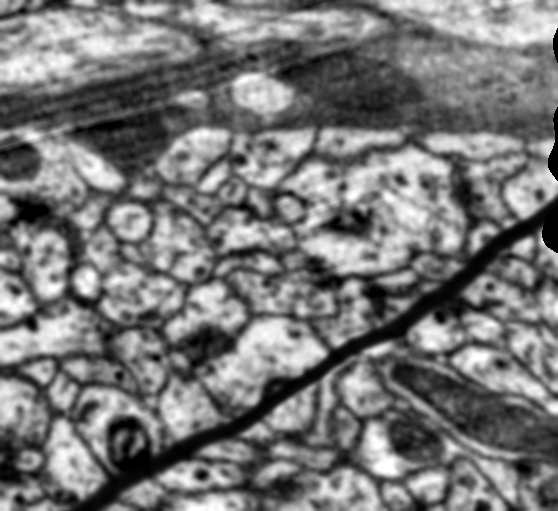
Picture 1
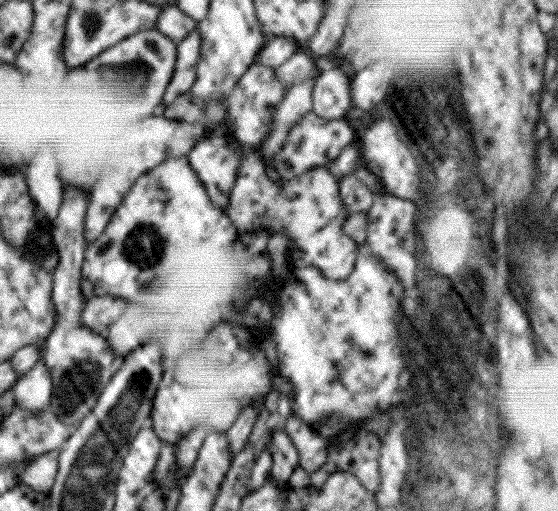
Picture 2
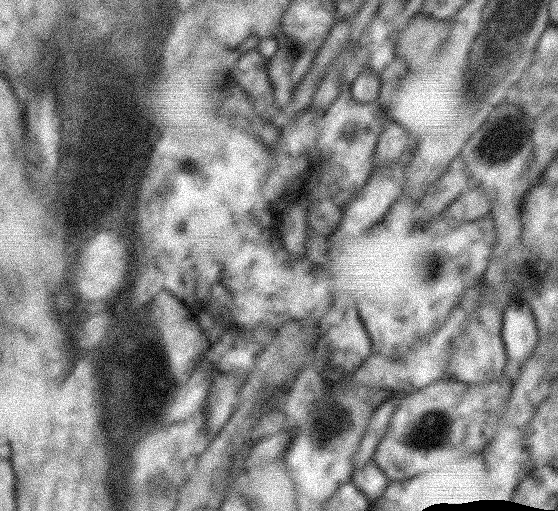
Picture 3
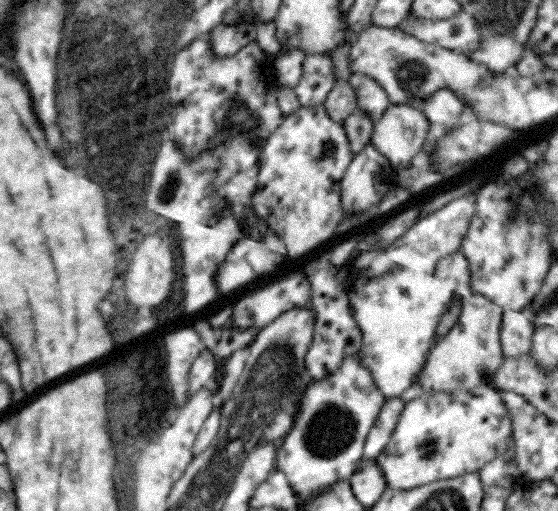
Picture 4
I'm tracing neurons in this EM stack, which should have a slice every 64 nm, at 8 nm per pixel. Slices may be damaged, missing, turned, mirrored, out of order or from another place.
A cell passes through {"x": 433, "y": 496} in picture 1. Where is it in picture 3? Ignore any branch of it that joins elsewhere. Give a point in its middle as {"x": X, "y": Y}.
{"x": 550, "y": 141}

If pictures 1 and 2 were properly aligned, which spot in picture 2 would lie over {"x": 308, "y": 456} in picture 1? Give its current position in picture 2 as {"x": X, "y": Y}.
{"x": 65, "y": 282}

